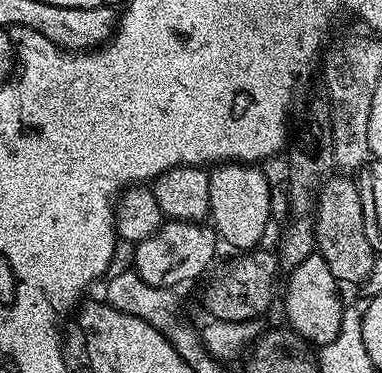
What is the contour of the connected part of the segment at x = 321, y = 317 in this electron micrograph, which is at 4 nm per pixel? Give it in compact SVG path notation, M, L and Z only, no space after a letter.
M315 251L289 274L284 301L287 324L312 345L321 347L334 342L337 332L340 331L344 303L340 301L338 293L340 287L332 271L329 270L328 263Z

